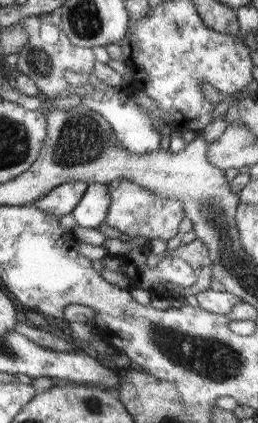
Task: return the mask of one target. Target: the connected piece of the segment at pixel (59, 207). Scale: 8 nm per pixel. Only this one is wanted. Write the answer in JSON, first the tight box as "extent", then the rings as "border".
{"extent":[32,181,88,218],"border":[[[67,181],[52,189],[44,197],[39,197],[32,204],[59,218],[72,213],[72,210],[80,203],[87,187],[88,183],[84,181]]]}

